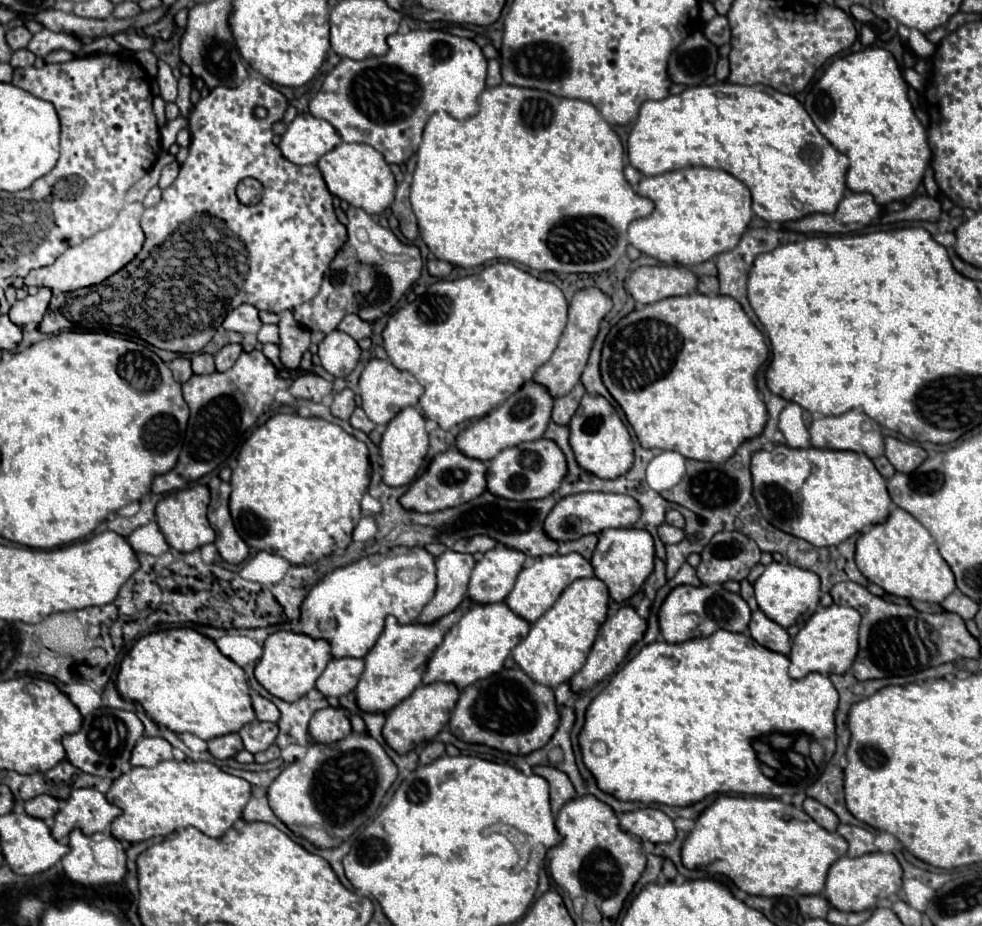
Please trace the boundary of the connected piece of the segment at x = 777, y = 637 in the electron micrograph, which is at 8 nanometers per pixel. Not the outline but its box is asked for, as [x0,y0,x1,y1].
[750,610,790,654]

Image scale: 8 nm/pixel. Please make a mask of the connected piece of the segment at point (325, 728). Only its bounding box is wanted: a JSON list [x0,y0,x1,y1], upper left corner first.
[310,708,352,744]

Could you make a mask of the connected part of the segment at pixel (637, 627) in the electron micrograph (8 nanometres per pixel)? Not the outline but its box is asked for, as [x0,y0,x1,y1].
[570,606,648,692]

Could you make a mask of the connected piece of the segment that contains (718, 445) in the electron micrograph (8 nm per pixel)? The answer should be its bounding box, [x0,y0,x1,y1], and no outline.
[602,294,768,462]

